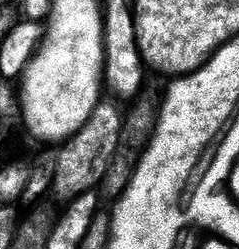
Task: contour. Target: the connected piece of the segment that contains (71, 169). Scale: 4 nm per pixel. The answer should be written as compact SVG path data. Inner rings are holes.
M100 101L84 127L58 148L59 156L54 156L53 159L55 164L53 195L63 199L62 201L70 201L94 192L103 182L113 153L117 149L117 141L121 137L124 121L121 111L119 115L118 109L114 107L116 104L111 103Z

